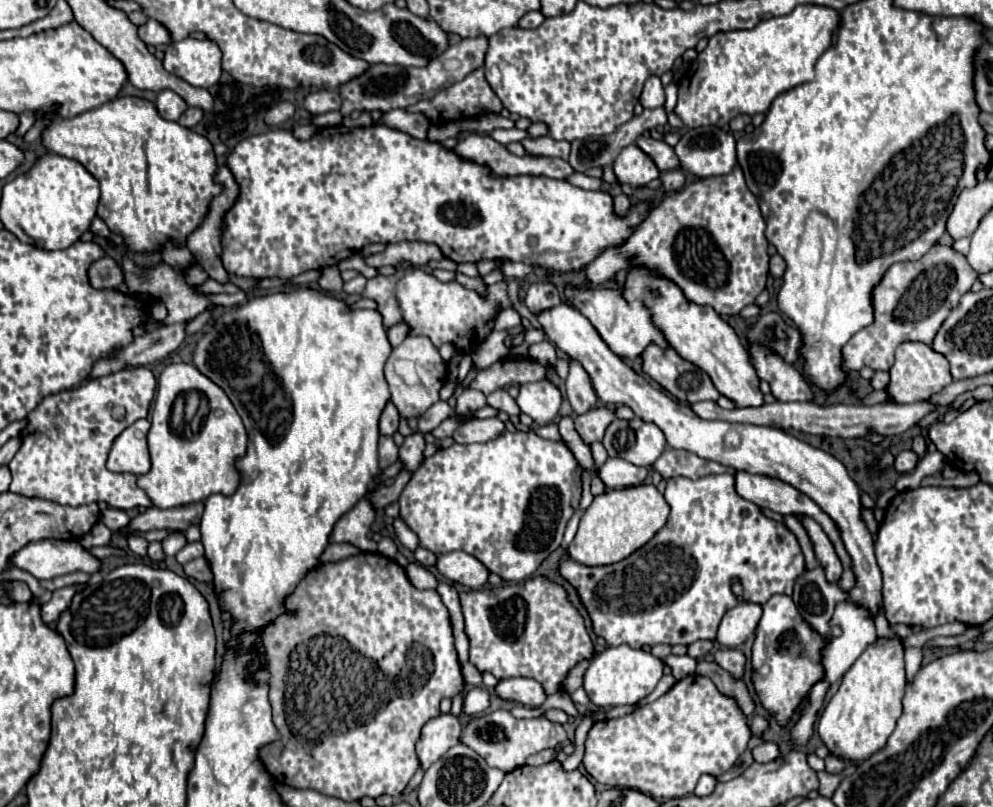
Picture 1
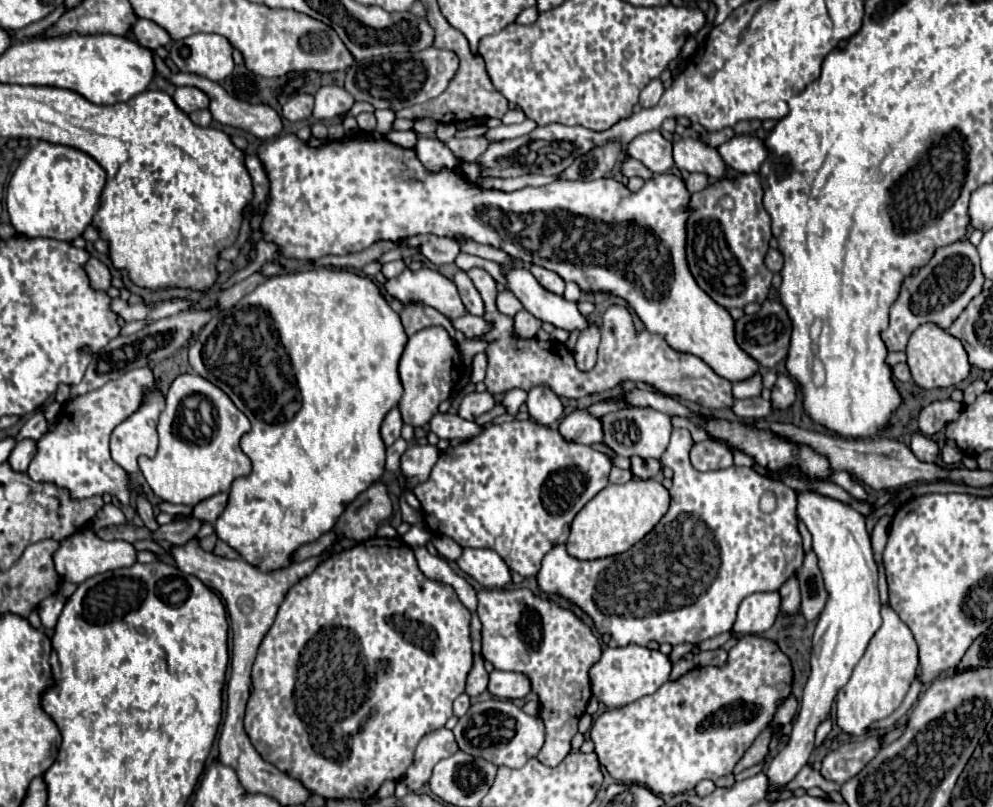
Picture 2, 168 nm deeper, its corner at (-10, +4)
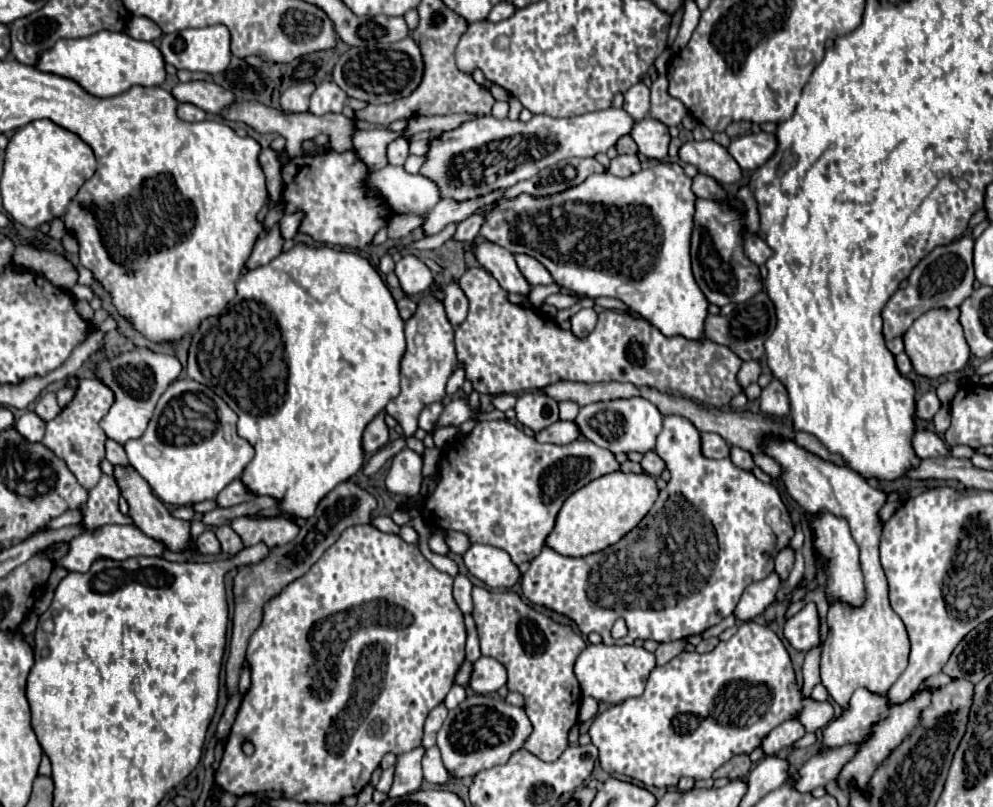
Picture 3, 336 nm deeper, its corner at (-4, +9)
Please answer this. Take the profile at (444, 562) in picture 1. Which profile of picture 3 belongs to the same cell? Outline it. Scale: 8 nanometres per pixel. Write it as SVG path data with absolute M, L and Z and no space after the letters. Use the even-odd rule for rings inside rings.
M471 544L463 554L463 562L467 570L489 588L511 588L521 576L507 552L485 544Z

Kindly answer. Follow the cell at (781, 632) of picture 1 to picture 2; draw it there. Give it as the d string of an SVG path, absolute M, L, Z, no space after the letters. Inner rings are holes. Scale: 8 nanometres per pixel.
M791 577L783 583L783 587L779 589L781 593L781 609L785 613L795 613L799 611L799 581L797 577Z

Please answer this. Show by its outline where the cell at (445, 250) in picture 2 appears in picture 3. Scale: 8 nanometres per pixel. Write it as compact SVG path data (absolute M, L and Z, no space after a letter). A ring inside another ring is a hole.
M473 214L471 218L467 218L467 220L463 220L463 222L457 224L457 230L455 230L455 234L453 234L451 240L455 240L455 242L467 242L467 244L473 246L481 224L483 224L483 218L479 214Z

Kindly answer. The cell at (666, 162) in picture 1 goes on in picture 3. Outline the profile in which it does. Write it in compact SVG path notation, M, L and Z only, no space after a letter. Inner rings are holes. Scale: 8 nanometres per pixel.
M715 140L683 142L679 148L679 158L687 164L697 166L701 174L711 176L721 184L733 184L741 178L739 164Z

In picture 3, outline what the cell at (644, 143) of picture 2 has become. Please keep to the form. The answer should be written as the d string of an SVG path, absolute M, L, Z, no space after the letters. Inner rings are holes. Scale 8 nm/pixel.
M643 118L639 120L633 130L631 138L635 140L639 152L647 156L649 160L665 160L667 148L669 148L669 130L665 124L661 124L655 118Z

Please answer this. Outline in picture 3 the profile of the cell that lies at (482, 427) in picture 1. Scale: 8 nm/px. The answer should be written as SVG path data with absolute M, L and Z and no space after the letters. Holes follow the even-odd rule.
M433 402L433 404L425 406L421 416L419 416L419 428L423 428L425 432L433 432L441 412L443 412L443 404L441 402Z

